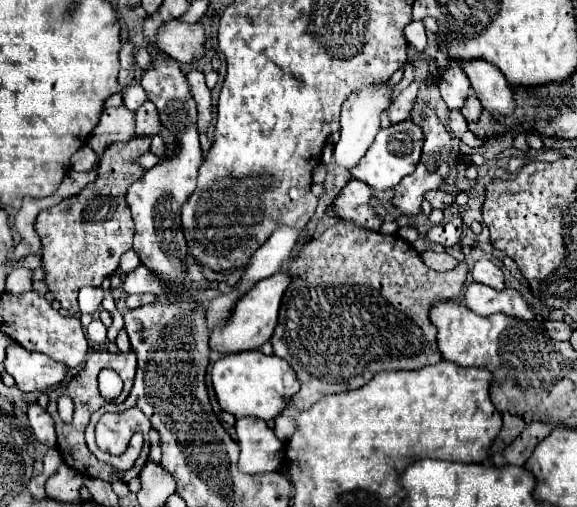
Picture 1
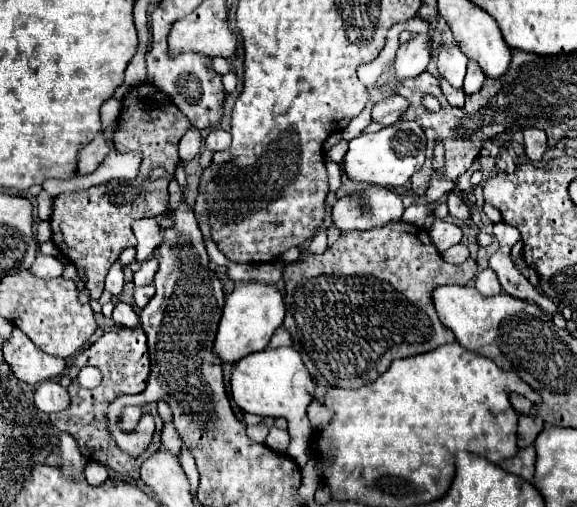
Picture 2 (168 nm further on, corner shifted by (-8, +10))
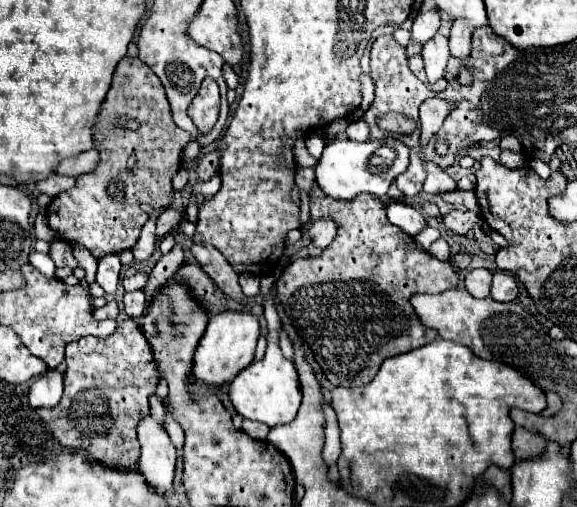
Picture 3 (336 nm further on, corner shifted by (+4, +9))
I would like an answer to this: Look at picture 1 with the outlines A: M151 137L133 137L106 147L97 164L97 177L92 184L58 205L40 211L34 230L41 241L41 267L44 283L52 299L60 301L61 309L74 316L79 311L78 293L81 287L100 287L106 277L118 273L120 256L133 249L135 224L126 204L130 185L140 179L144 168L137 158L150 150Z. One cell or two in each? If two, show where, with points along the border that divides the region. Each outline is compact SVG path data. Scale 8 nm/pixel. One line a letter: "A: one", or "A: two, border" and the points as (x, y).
A: one

